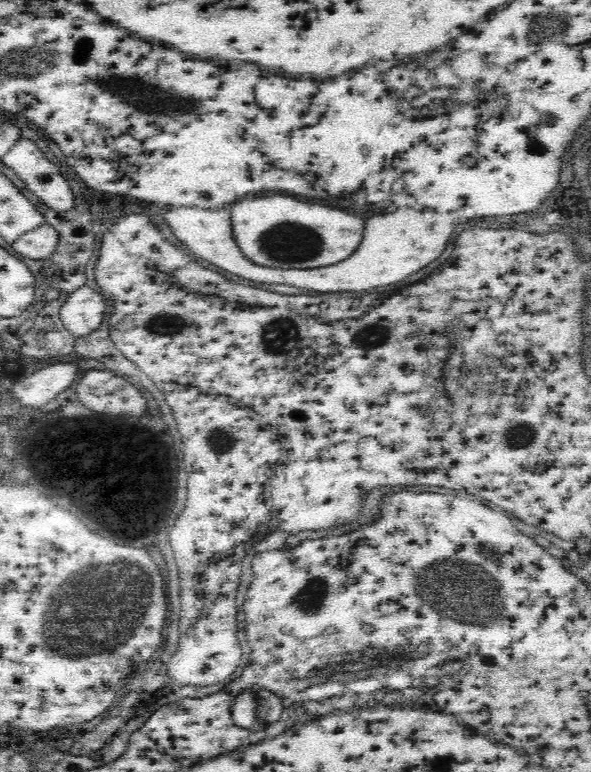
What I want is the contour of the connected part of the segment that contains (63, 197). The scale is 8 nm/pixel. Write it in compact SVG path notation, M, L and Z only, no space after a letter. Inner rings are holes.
M21 138L16 144L7 152L1 161L8 167L24 184L26 188L32 191L46 207L56 212L68 212L70 208L74 208L74 194L68 186L68 182L64 180L64 176L60 174L60 170L50 164L42 152L38 150L38 146L32 142L32 140L26 140Z

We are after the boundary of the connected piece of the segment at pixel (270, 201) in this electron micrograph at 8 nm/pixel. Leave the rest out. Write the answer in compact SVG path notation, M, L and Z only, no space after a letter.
M286 196L242 200L230 210L232 232L246 259L264 268L322 268L346 260L362 240L364 220L336 208L298 202Z

